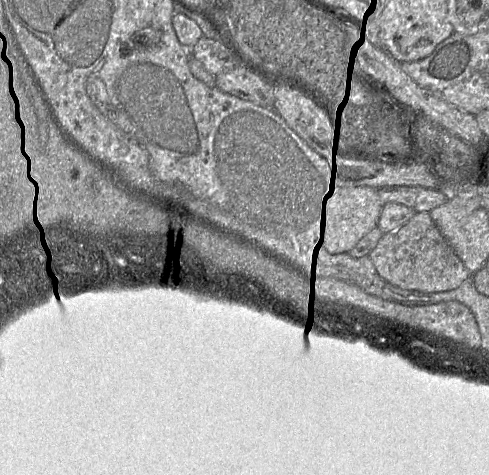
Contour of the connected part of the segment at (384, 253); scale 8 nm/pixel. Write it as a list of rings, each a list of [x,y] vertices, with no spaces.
[[[428,212],[416,213],[397,229],[389,245],[377,244],[367,254],[389,284],[405,290],[424,293],[450,291],[471,279],[473,274],[465,267]]]

